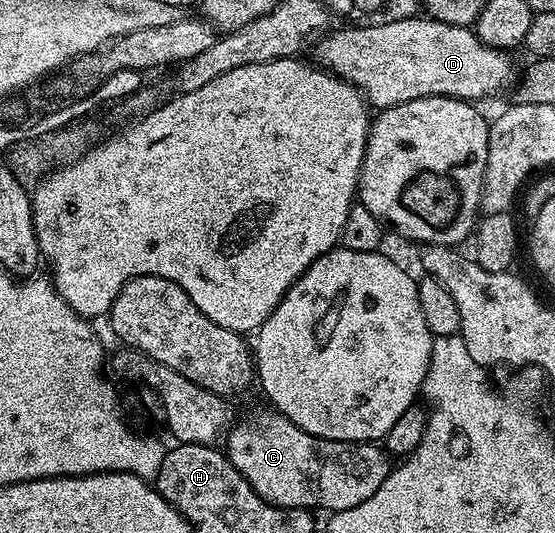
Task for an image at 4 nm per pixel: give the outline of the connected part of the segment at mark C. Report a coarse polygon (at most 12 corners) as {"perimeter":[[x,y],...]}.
{"perimeter":[[267,410],[226,455],[263,500],[331,514],[394,467],[379,443],[306,434]]}

